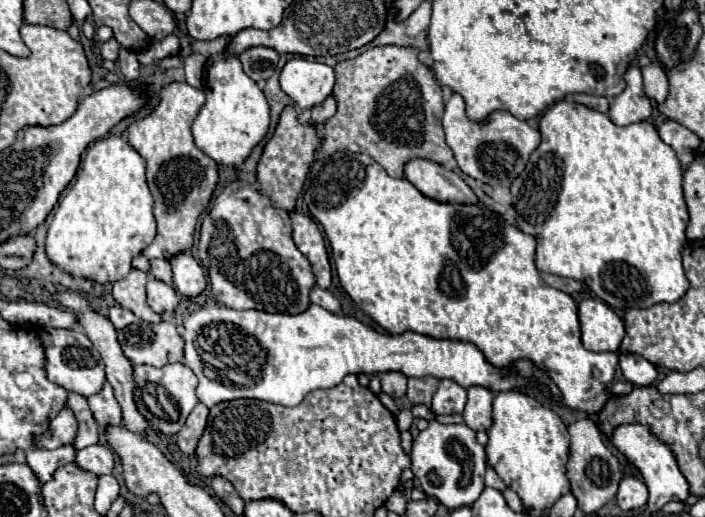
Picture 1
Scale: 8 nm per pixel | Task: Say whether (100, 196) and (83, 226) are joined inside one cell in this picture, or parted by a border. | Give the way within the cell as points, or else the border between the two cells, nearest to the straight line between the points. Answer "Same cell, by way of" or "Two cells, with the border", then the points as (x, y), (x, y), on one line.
Same cell, by way of (88, 216), (85, 226)

